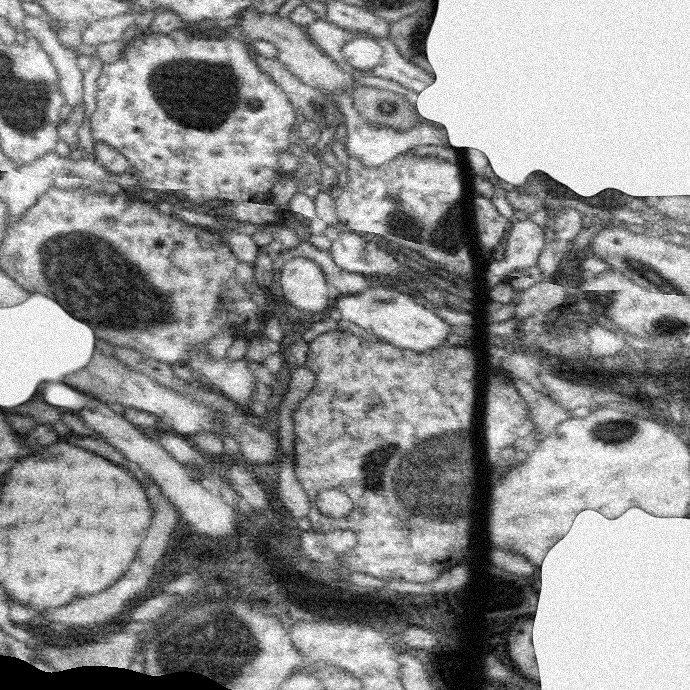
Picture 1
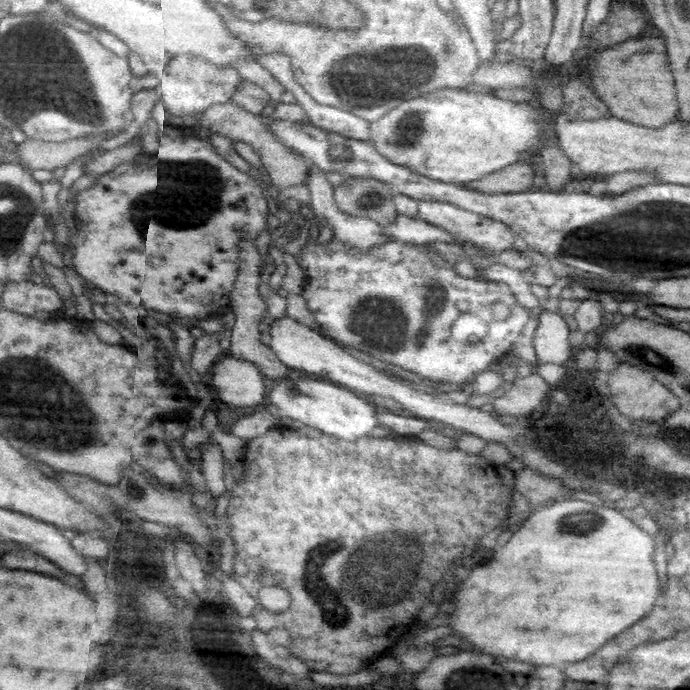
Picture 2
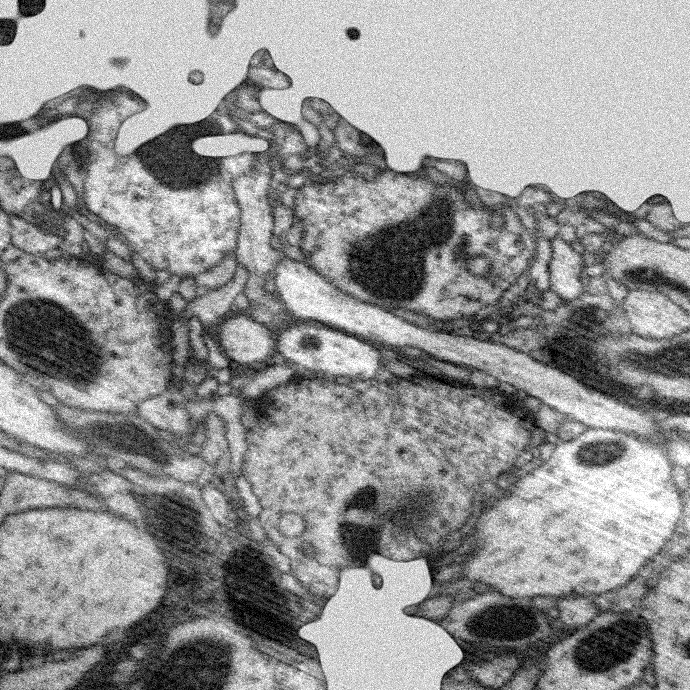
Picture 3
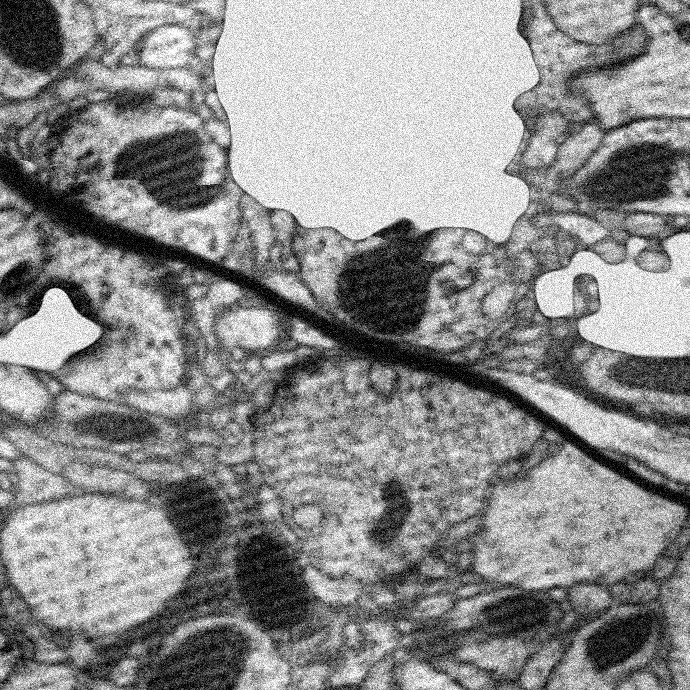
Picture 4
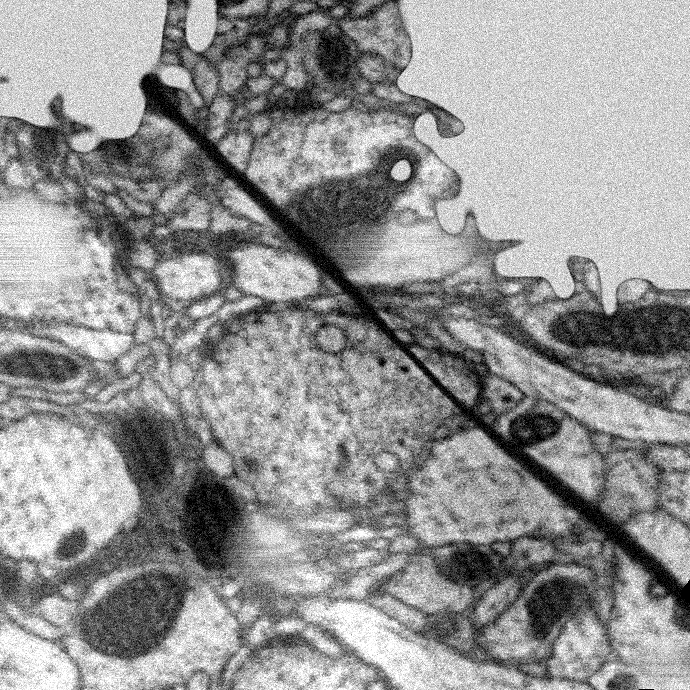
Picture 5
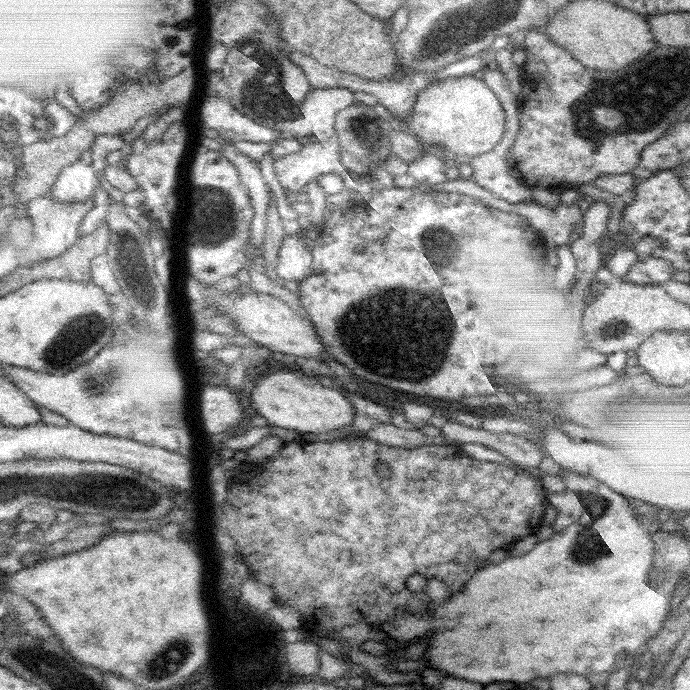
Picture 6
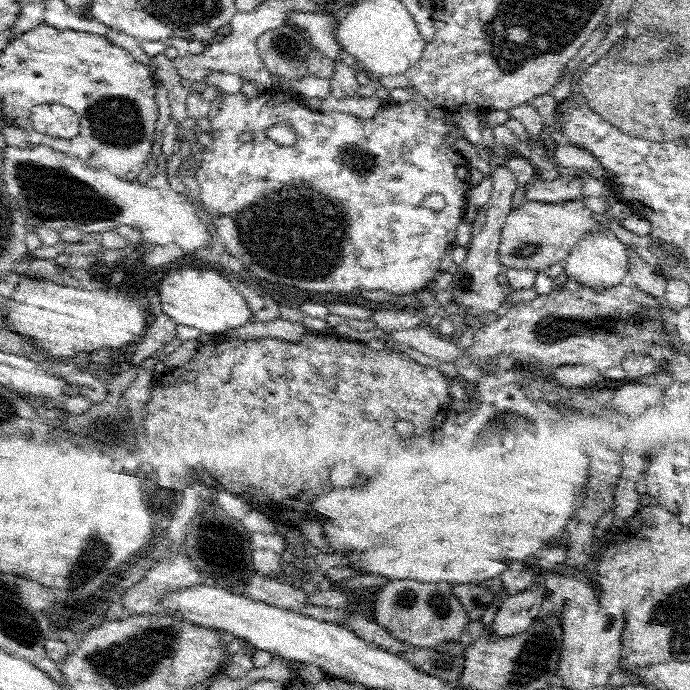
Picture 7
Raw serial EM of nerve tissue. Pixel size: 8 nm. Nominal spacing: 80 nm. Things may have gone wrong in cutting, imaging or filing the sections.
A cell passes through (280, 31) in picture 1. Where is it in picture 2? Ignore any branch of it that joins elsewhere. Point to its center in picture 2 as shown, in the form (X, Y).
(286, 167)

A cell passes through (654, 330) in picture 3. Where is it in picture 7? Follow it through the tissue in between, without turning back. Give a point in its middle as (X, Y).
(600, 262)

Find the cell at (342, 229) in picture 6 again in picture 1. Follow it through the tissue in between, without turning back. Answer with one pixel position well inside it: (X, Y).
(435, 228)

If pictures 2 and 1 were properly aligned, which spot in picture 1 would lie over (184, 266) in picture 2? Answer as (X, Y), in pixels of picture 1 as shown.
(203, 164)

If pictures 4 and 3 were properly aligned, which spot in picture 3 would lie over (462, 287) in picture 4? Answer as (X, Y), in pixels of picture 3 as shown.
(462, 259)

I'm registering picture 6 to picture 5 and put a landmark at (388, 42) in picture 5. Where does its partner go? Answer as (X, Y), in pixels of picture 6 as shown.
(429, 129)

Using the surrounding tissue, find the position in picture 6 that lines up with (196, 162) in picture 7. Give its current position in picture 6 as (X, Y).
(289, 259)

